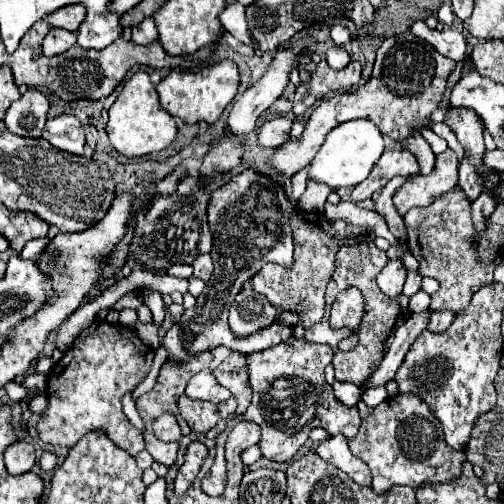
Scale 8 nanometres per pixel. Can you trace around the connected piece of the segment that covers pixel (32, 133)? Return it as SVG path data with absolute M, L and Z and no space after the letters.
M28 90L16 100L4 118L4 124L10 132L28 138L40 138L46 124L46 114L50 110L50 100L40 90Z

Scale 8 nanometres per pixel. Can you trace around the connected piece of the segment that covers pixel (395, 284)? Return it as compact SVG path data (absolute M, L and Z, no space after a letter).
M390 260L378 274L378 286L390 298L396 298L398 294L402 294L404 280L406 280L406 268L400 260Z

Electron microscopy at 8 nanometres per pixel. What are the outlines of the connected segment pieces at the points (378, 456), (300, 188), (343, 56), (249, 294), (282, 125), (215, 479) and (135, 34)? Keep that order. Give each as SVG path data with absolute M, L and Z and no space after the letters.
M408 392L390 396L376 408L368 408L360 400L358 410L362 424L356 438L350 440L350 450L372 470L372 490L376 494L384 494L396 484L422 488L428 482L442 484L460 478L466 452L448 448L448 444L444 444L444 430L440 428L440 420L432 416L432 410L428 404L424 404L424 400Z
M310 164L306 168L302 168L294 178L292 178L292 188L288 192L288 198L292 202L298 202L298 198L304 194L306 190L306 184L308 184L308 172L310 172Z
M334 46L334 48L330 48L330 50L326 52L326 62L330 64L330 68L342 70L342 68L346 68L346 64L350 62L350 56L348 56L348 52L346 52L344 48Z
M244 286L236 294L236 302L230 306L230 328L236 336L254 334L276 320L276 308L268 304L266 296L252 292L250 286Z
M272 118L264 122L256 134L256 140L262 148L278 148L288 140L292 122L288 118Z
M234 418L227 423L225 430L220 434L220 438L216 438L216 462L210 468L210 472L202 478L202 490L210 496L220 496L220 492L224 492L227 484L227 469L225 460L225 442L228 432L234 428L238 419Z
M144 18L138 26L132 28L132 40L136 44L152 44L158 42L158 32L156 32L156 24L152 18Z

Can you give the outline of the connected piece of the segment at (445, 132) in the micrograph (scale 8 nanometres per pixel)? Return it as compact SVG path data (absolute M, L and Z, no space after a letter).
M436 122L436 124L432 126L432 130L434 130L440 138L444 138L444 140L448 142L448 148L452 148L452 150L458 154L458 158L462 160L462 146L460 146L460 142L458 142L454 130L452 130L446 122Z

